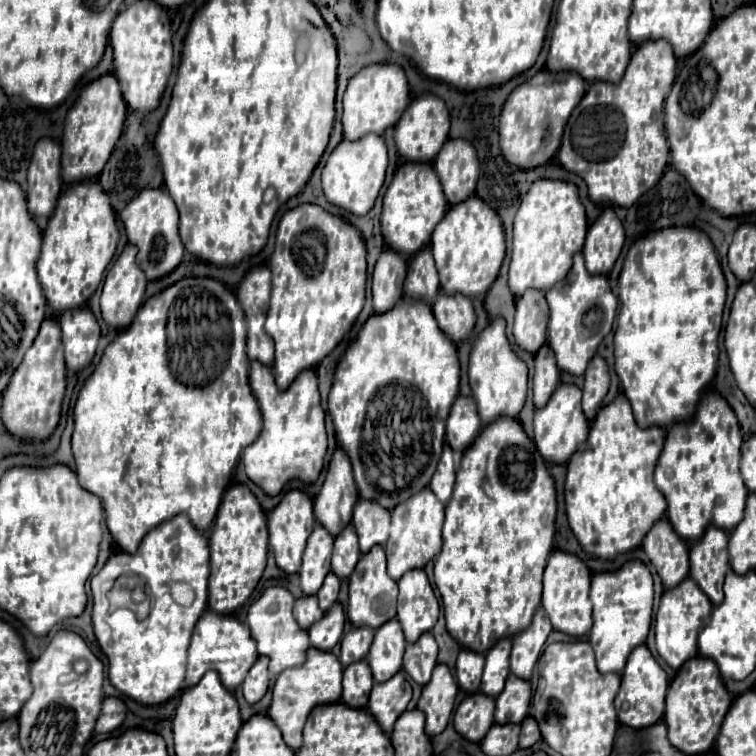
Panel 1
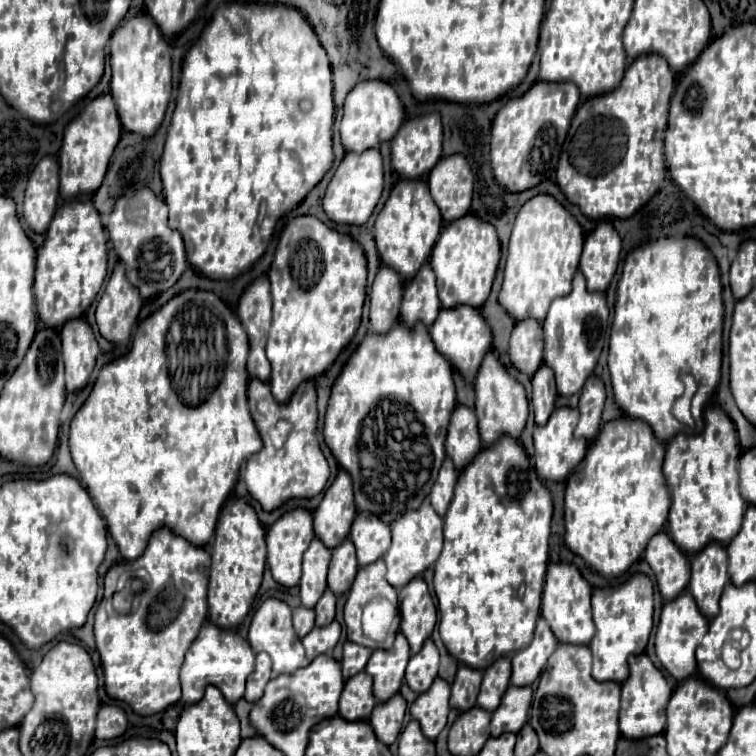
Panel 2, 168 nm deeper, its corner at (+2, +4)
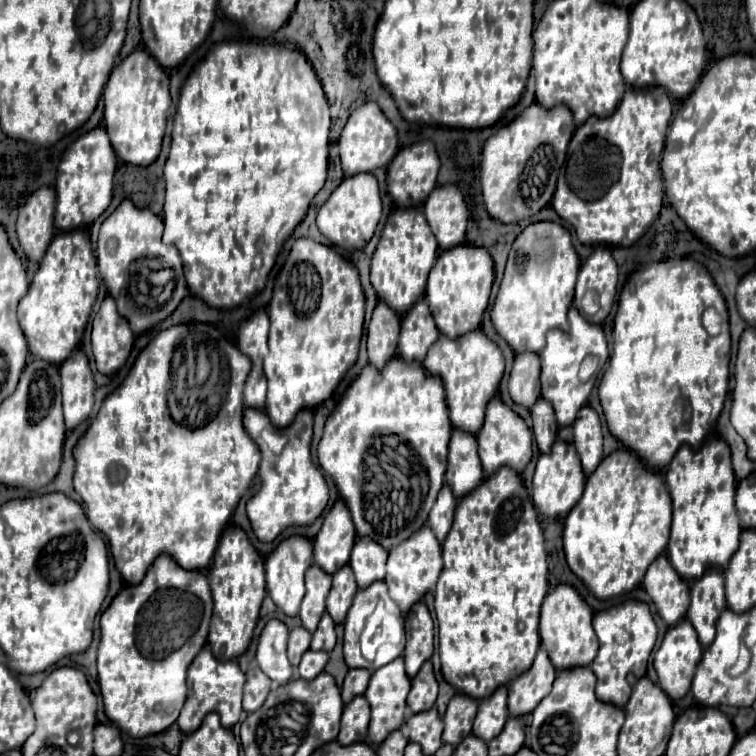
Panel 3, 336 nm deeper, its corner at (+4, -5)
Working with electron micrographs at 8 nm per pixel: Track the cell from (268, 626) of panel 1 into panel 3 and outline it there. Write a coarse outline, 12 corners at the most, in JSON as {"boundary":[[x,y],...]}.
{"boundary":[[271,620],[259,638],[257,664],[275,684],[293,676],[287,626]]}

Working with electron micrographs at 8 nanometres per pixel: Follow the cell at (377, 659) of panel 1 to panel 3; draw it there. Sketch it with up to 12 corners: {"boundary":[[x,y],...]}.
{"boundary":[[403,658],[371,674],[369,738],[381,746],[405,722]]}

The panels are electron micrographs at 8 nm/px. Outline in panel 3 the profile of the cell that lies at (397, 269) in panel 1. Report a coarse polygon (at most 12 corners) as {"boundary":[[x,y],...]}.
{"boundary":[[379,302],[367,336],[369,364],[395,358],[399,316]]}

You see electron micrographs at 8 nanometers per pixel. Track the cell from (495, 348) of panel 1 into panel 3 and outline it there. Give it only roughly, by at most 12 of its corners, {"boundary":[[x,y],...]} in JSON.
{"boundary":[[501,398],[477,434],[487,476],[521,474],[533,456],[531,430]]}

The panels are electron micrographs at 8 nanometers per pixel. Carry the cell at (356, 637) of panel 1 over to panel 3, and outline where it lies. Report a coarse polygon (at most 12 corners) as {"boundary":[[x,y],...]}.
{"boundary":[[349,670],[343,682],[343,702],[363,696],[371,674]]}

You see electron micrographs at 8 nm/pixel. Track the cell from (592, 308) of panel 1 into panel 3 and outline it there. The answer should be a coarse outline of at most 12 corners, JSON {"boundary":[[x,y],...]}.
{"boundary":[[575,306],[569,330],[551,330],[541,358],[541,394],[557,424],[571,426],[593,380],[585,356],[607,362],[607,340]]}

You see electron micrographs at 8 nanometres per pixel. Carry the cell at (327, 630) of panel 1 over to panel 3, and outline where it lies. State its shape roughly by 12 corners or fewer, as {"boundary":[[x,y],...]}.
{"boundary":[[327,652],[303,654],[297,670],[303,680],[313,680],[323,672]]}

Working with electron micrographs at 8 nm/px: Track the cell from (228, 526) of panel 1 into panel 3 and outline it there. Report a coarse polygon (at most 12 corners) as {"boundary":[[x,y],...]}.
{"boundary":[[225,530],[207,570],[219,662],[249,648],[265,564],[243,530]]}

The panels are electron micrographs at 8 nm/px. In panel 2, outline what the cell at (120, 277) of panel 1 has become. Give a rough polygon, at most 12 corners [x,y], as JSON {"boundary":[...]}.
{"boundary":[[117,261],[97,303],[99,333],[127,345],[143,299]]}

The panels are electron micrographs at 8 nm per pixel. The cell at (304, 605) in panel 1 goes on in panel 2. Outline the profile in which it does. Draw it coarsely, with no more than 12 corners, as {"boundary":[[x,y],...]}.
{"boundary":[[293,609],[293,627],[305,637],[315,627],[315,611]]}

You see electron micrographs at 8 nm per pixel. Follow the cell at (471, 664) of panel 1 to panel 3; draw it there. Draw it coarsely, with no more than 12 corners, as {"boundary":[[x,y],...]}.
{"boundary":[[455,694],[443,718],[443,744],[471,734],[477,702]]}

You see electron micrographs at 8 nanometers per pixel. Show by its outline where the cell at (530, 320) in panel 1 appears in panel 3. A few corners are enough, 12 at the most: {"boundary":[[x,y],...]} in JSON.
{"boundary":[[515,356],[509,394],[531,408],[539,396],[539,356]]}

